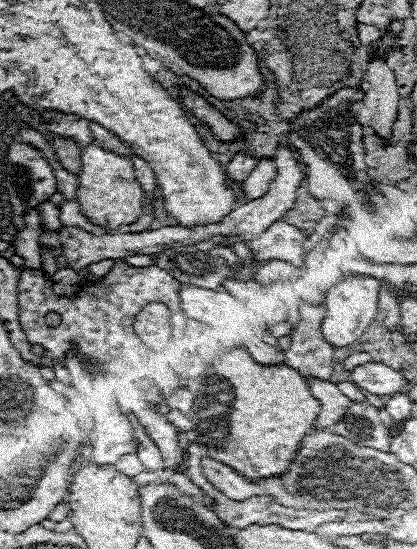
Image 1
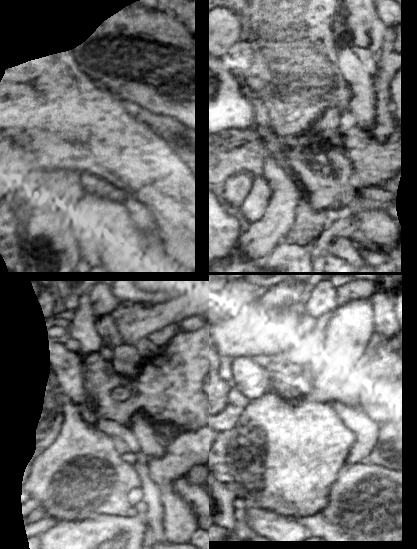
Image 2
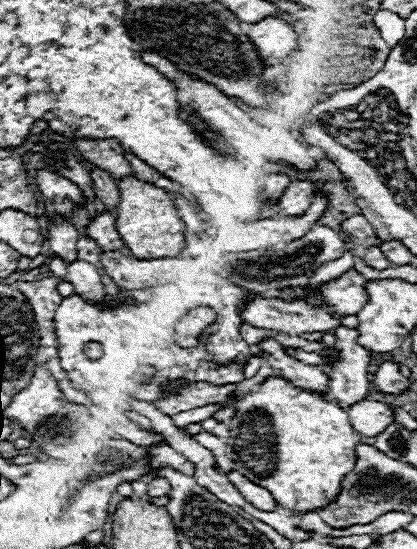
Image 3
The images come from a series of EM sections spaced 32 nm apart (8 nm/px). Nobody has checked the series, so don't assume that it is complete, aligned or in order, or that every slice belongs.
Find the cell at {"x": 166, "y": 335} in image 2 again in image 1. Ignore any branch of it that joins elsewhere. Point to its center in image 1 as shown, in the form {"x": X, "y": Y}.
{"x": 100, "y": 270}

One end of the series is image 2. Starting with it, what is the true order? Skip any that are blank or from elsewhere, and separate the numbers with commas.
2, 1, 3

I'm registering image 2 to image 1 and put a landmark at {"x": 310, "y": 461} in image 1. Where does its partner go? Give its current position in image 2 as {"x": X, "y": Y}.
{"x": 353, "y": 496}

